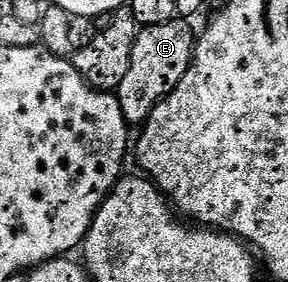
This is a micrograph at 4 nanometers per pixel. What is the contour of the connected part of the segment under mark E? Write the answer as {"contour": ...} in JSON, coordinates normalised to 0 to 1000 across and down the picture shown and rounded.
{"contour":[[[615,60],[563,89],[486,96],[472,113],[465,188],[451,188],[451,248],[424,273],[410,348],[448,443],[493,443],[528,390],[580,351],[597,323],[646,273],[646,245],[667,223],[667,177],[681,167],[684,113],[649,64]]]}

